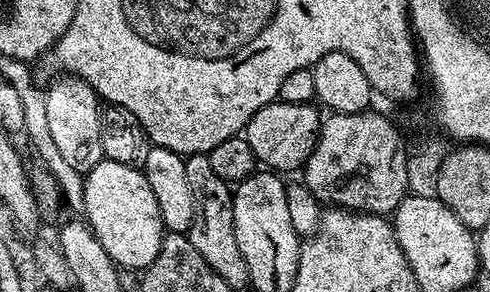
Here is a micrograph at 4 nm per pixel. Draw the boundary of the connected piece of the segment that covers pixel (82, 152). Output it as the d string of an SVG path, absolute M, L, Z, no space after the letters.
M60 76L56 85L46 86L46 114L50 134L62 158L78 175L86 175L97 163L104 161L101 147L101 98L80 77Z

